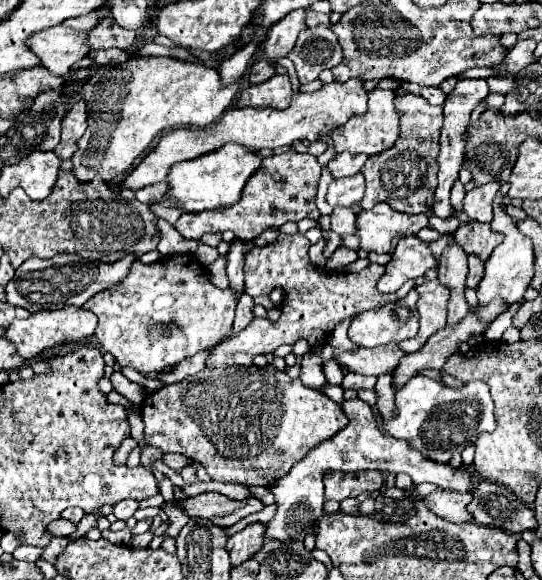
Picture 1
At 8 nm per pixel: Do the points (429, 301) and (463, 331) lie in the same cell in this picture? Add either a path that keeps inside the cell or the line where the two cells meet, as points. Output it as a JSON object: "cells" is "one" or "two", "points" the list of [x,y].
{"cells":"two","points":[[405,353],[419,352],[426,345],[430,336],[433,336],[446,326]]}

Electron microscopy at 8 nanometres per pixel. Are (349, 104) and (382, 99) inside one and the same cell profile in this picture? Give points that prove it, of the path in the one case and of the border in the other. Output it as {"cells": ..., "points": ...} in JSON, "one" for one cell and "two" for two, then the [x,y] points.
{"cells":"two","points":[[331,132],[334,128],[346,124],[352,116],[362,115],[366,112],[368,109],[367,92]]}

